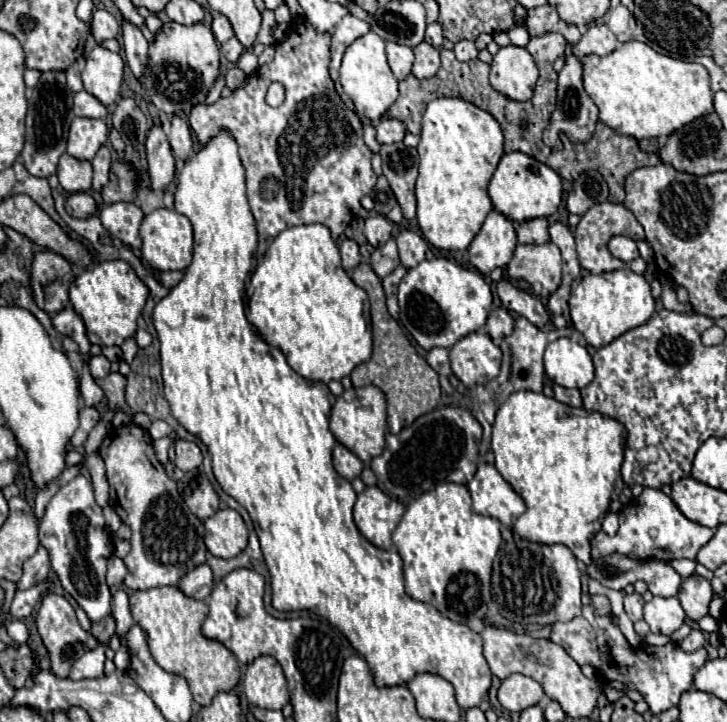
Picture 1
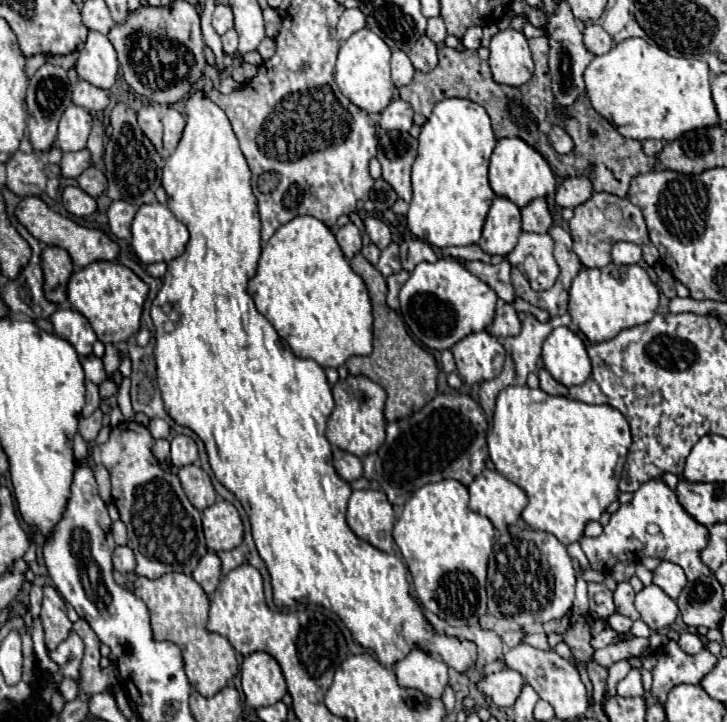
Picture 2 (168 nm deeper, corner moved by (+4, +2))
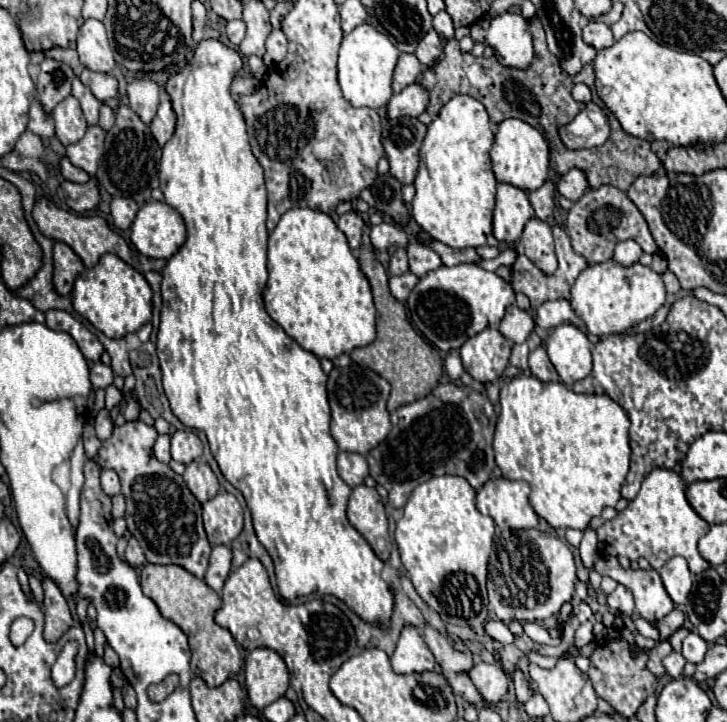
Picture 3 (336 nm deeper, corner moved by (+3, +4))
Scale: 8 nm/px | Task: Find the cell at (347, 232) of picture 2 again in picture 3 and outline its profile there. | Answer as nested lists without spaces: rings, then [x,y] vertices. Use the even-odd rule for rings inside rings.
[[[356,211],[344,213],[338,217],[338,229],[342,229],[342,233],[348,237],[348,243],[352,249],[360,247],[360,239],[362,239],[362,217]]]

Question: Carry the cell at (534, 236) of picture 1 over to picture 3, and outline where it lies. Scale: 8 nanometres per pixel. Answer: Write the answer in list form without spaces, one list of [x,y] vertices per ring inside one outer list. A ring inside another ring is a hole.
[[[548,179],[542,187],[528,193],[530,203],[532,203],[538,219],[546,219],[546,221],[550,219],[552,209],[554,209],[554,191],[556,191],[556,185]]]

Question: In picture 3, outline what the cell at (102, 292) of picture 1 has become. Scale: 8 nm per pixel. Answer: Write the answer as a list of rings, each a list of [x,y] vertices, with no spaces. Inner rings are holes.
[[[102,255],[96,267],[84,269],[78,275],[72,291],[72,303],[78,315],[88,319],[98,331],[112,339],[134,333],[152,319],[152,287],[142,273],[116,255]]]

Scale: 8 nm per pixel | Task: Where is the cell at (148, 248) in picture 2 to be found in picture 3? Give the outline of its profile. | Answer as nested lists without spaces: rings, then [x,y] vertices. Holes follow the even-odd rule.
[[[152,201],[136,213],[130,241],[146,257],[170,259],[186,241],[186,225],[168,203]]]

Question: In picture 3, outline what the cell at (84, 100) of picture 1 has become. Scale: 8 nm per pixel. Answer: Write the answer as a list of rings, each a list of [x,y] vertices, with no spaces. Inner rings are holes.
[[[84,69],[80,79],[82,79],[82,83],[86,83],[92,89],[94,97],[102,103],[106,103],[108,99],[114,99],[118,95],[118,81],[110,73],[98,73],[98,71]]]

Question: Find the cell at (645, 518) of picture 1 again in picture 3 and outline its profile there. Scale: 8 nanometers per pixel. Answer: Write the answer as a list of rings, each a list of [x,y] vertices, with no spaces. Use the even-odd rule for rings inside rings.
[[[652,469],[644,481],[638,497],[628,503],[614,519],[606,521],[598,533],[598,549],[602,555],[622,555],[632,561],[646,557],[654,569],[660,569],[670,557],[682,555],[692,573],[702,573],[710,567],[698,553],[698,539],[710,529],[708,523],[686,501],[686,483],[672,469]]]

